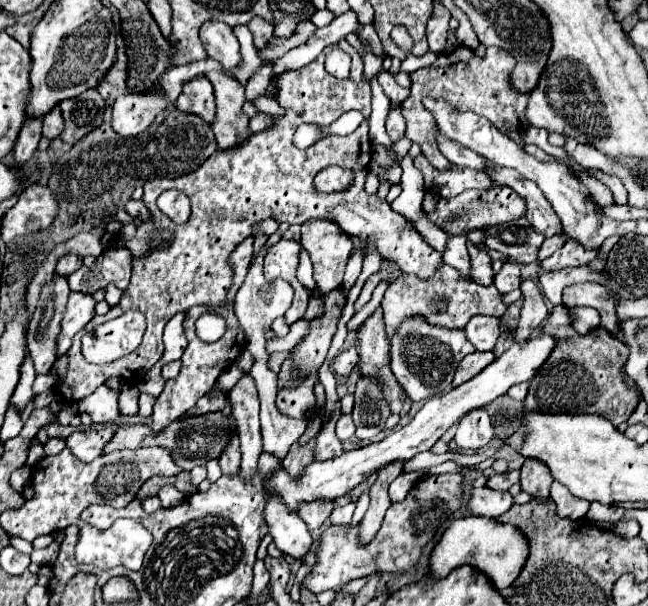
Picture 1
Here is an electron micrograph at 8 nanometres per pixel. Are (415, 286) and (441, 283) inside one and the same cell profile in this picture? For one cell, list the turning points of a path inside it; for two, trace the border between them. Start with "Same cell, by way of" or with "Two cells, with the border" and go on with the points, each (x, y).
Same cell, by way of (428, 285)

